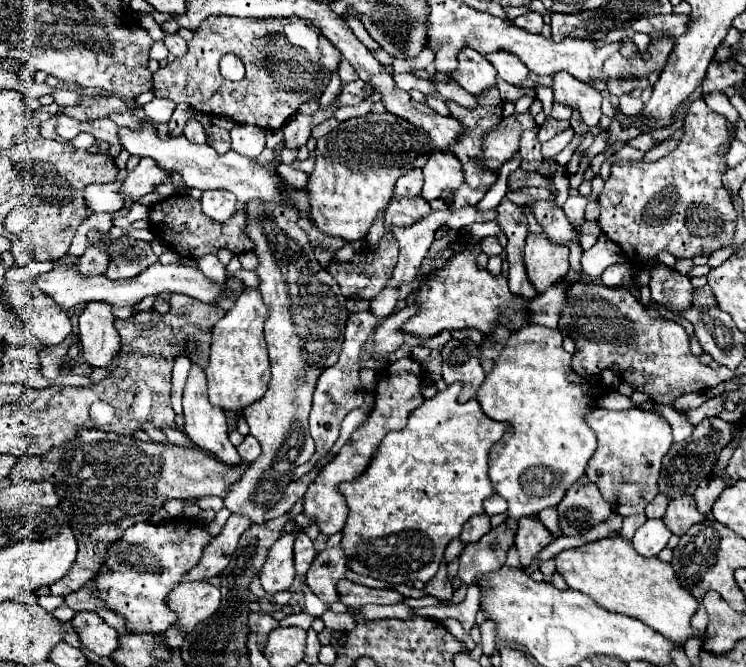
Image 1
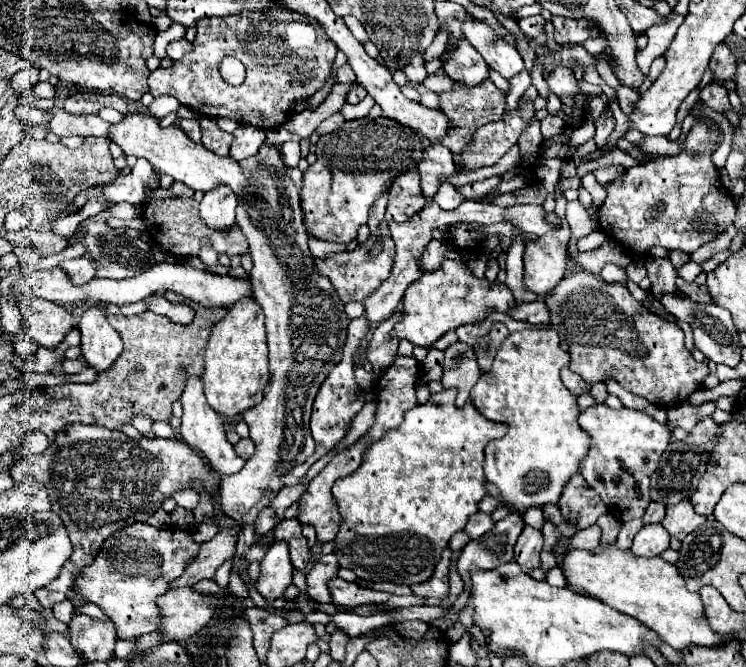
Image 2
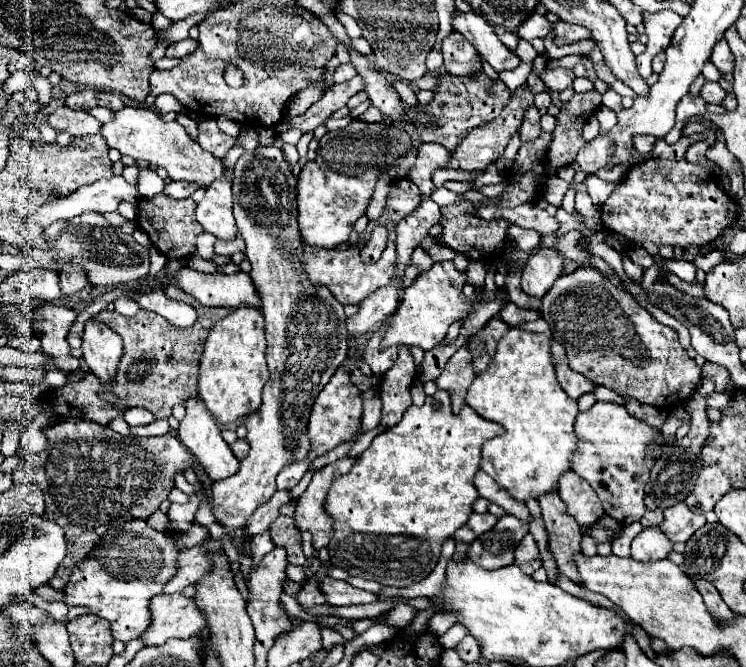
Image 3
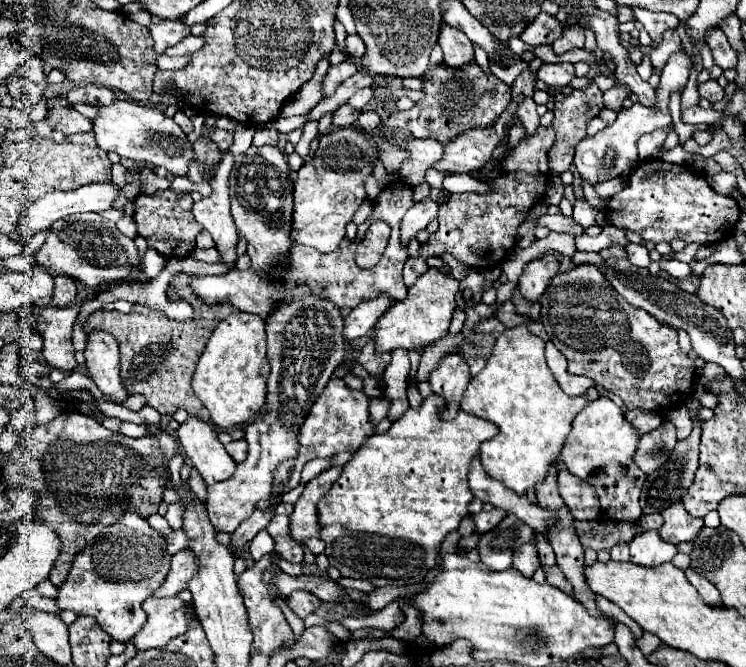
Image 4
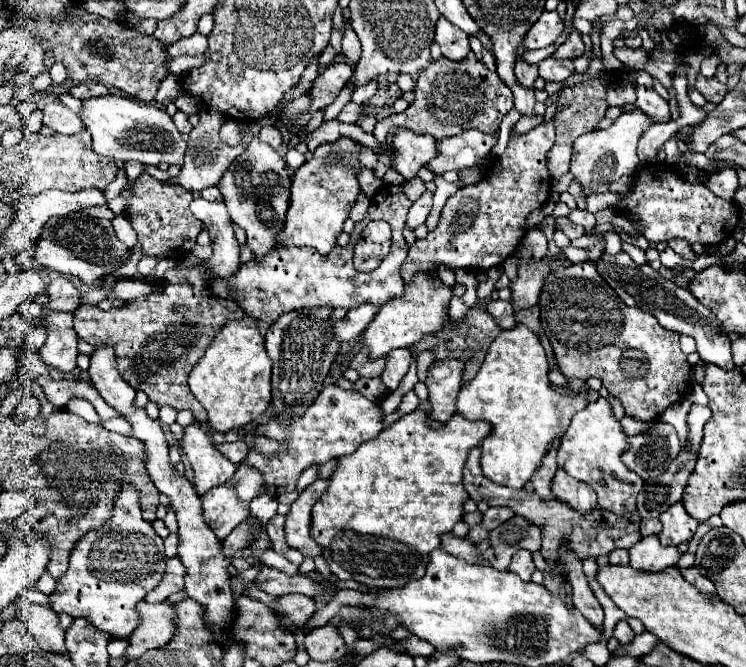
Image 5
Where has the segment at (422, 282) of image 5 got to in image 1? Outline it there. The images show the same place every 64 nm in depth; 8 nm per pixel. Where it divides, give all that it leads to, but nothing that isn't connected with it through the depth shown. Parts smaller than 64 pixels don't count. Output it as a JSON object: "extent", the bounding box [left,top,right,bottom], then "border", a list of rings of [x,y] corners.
{"extent":[402,252,530,338],"border":[[[460,252],[456,256],[452,256],[444,268],[436,270],[434,274],[430,274],[426,278],[426,282],[416,288],[416,298],[414,298],[414,304],[416,304],[416,314],[404,322],[402,326],[402,332],[404,334],[412,334],[416,338],[432,338],[436,334],[440,334],[442,330],[460,330],[460,328],[478,328],[480,332],[484,334],[490,334],[490,330],[496,326],[496,320],[500,316],[506,316],[512,324],[514,324],[514,330],[520,330],[528,318],[530,318],[530,312],[528,312],[528,302],[526,298],[522,296],[514,296],[508,288],[508,280],[502,278],[502,276],[490,276],[486,270],[480,270],[476,268],[476,258],[468,252]]]}

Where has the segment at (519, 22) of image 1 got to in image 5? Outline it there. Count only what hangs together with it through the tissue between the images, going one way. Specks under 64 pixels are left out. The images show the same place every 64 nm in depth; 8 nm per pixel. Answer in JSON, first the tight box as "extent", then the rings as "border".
{"extent":[524,10,564,48],"border":[[[544,10],[542,16],[538,18],[536,24],[532,24],[532,28],[528,30],[528,34],[524,36],[524,48],[546,48],[550,46],[564,30],[564,20],[560,18],[558,12],[548,12]]]}

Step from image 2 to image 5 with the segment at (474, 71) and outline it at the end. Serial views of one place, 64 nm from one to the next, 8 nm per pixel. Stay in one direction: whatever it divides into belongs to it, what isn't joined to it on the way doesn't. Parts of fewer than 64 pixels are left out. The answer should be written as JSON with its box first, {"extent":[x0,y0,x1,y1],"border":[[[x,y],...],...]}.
{"extent":[434,16,470,60],"border":[[[444,16],[436,22],[434,40],[440,46],[442,54],[450,60],[462,60],[470,50],[468,34],[464,34],[460,28],[456,28],[452,22],[448,22]]]}

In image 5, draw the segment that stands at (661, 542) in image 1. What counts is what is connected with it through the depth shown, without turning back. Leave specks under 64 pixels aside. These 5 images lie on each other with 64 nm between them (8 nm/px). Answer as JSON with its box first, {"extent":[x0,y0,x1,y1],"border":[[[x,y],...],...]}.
{"extent":[630,536,678,572],"border":[[[646,536],[630,548],[630,566],[642,572],[662,572],[676,566],[678,560],[678,548],[662,546],[658,536]]]}

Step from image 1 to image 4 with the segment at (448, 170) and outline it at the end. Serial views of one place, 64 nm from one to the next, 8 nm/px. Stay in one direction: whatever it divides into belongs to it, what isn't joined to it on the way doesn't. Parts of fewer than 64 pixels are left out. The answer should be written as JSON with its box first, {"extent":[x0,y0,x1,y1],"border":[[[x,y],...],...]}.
{"extent":[400,140,442,186],"border":[[[408,140],[404,144],[404,150],[410,154],[408,160],[402,162],[402,168],[400,168],[400,178],[406,182],[406,184],[412,184],[412,186],[418,186],[424,182],[424,172],[428,168],[432,168],[432,164],[436,160],[440,160],[442,156],[442,144],[436,142],[436,140]]]}

